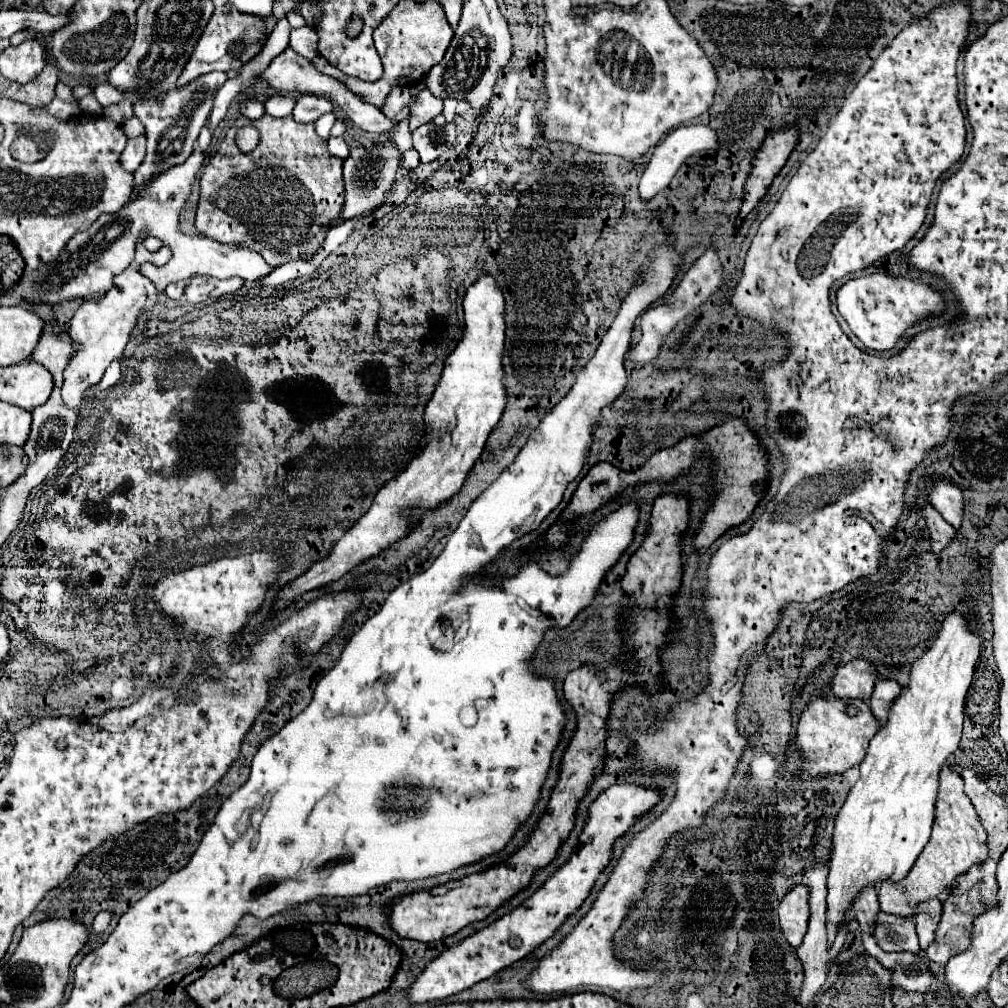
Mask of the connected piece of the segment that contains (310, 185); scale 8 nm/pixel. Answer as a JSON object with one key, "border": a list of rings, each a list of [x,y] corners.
{"border":[[[265,114],[259,120],[237,120],[235,128],[245,124],[257,128],[261,136],[259,144],[253,152],[245,154],[239,150],[235,136],[227,134],[221,148],[203,170],[195,228],[201,236],[213,238],[221,244],[241,244],[259,252],[273,268],[293,260],[311,260],[327,238],[331,222],[335,222],[335,218],[339,218],[339,210],[343,210],[343,160],[325,148],[327,144],[315,134],[313,124],[297,124],[293,116],[273,118]]]}

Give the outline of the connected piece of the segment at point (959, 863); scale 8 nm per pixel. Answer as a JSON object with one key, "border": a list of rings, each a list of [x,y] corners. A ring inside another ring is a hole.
{"border":[[[943,764],[939,772],[939,794],[935,804],[933,834],[919,858],[915,860],[909,874],[903,878],[903,882],[881,882],[881,886],[877,888],[881,910],[897,916],[911,916],[919,902],[939,896],[943,890],[951,888],[957,874],[967,872],[971,864],[981,862],[985,858],[987,834],[977,820],[971,800],[963,792],[963,778],[949,764]]]}

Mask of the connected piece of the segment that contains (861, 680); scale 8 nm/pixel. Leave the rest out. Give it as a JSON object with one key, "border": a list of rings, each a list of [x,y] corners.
{"border":[[[855,658],[847,664],[841,664],[831,678],[831,692],[837,698],[859,698],[867,700],[873,692],[877,680],[877,670],[865,658]]]}

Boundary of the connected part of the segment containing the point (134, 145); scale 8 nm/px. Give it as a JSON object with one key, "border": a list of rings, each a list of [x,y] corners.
{"border":[[[137,136],[137,138],[128,139],[123,154],[121,154],[121,166],[127,172],[133,172],[141,166],[143,158],[146,155],[146,136]]]}

